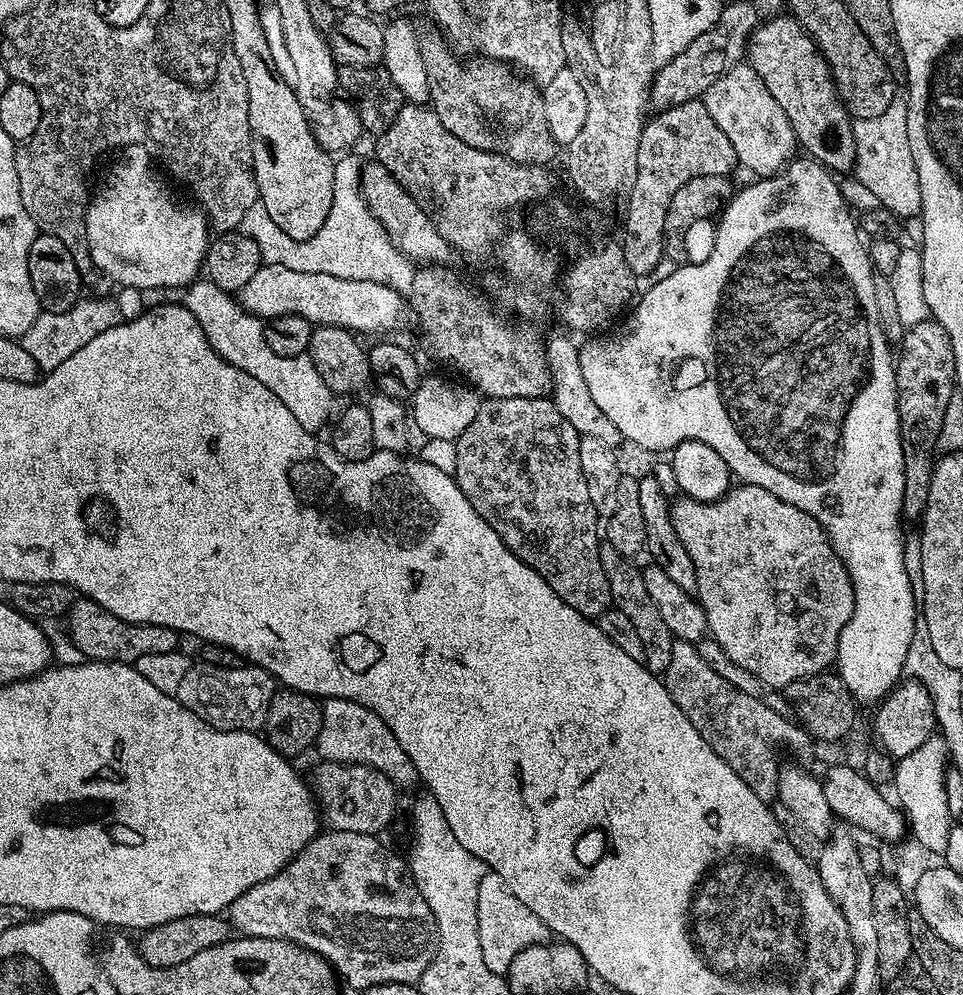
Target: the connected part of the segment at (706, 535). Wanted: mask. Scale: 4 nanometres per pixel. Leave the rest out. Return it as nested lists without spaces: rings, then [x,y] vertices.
[[[743,482],[737,483],[737,485],[737,488],[736,485],[729,487],[728,493],[721,500],[702,502],[687,498],[673,499],[670,507],[674,531],[678,533],[682,546],[686,546],[686,554],[690,554],[690,562],[694,562],[694,574],[696,575],[694,595],[700,601],[702,610],[706,614],[707,635],[716,640],[730,661],[742,666],[750,674],[756,675],[764,686],[772,690],[783,690],[790,682],[817,676],[819,672],[827,672],[833,667],[840,635],[846,622],[850,622],[850,614],[854,614],[854,586],[850,582],[850,574],[846,570],[842,558],[838,558],[823,526],[814,518],[810,518],[810,514],[806,514],[806,510],[798,510],[798,506],[790,506],[786,502],[782,502],[782,498],[770,494],[770,490],[762,490],[762,486]]]

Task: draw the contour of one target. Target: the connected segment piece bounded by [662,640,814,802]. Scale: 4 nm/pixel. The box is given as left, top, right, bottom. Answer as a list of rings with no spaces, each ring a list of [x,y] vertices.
[[[676,640],[673,643],[670,650],[670,664],[666,666],[662,679],[670,698],[678,702],[678,710],[682,710],[686,718],[694,722],[694,730],[702,734],[710,750],[714,750],[718,758],[722,758],[722,762],[726,762],[726,766],[730,766],[730,770],[734,770],[734,774],[738,774],[738,778],[742,778],[742,782],[746,782],[746,786],[750,786],[750,790],[754,790],[754,794],[758,794],[758,798],[766,802],[775,801],[780,791],[782,764],[781,761],[776,761],[776,751],[779,748],[789,748],[794,755],[804,756],[814,747],[812,737],[800,727],[799,723],[776,713],[767,705],[764,698],[744,694],[742,690],[731,685],[726,678],[722,678],[722,675],[716,674],[691,640]]]

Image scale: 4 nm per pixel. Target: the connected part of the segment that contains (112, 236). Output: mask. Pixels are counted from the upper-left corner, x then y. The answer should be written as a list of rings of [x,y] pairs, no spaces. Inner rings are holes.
[[[142,144],[127,145],[119,153],[120,157],[116,160],[116,165],[108,172],[108,177],[104,180],[104,185],[100,188],[100,196],[93,195],[88,205],[88,253],[92,259],[92,267],[98,273],[105,272],[110,279],[116,284],[125,284],[128,288],[177,288],[183,289],[185,286],[192,283],[201,275],[200,267],[204,264],[204,255],[208,252],[208,236],[210,237],[210,225],[207,216],[199,207],[191,206],[192,208],[183,208],[182,205],[176,204],[176,200],[172,197],[170,189],[164,185],[165,177],[152,169],[154,165],[154,156],[149,149]]]

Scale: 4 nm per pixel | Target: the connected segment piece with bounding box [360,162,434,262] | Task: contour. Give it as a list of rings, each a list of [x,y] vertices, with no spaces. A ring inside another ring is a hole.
[[[379,162],[365,163],[360,174],[360,191],[364,197],[364,201],[368,204],[368,208],[374,214],[374,218],[378,218],[378,222],[386,230],[386,234],[396,244],[396,247],[413,262],[428,262],[432,256],[432,236],[434,240],[434,220],[431,215],[428,216],[419,208],[417,197],[411,192],[407,192],[393,176],[388,173],[386,166],[382,166]]]

